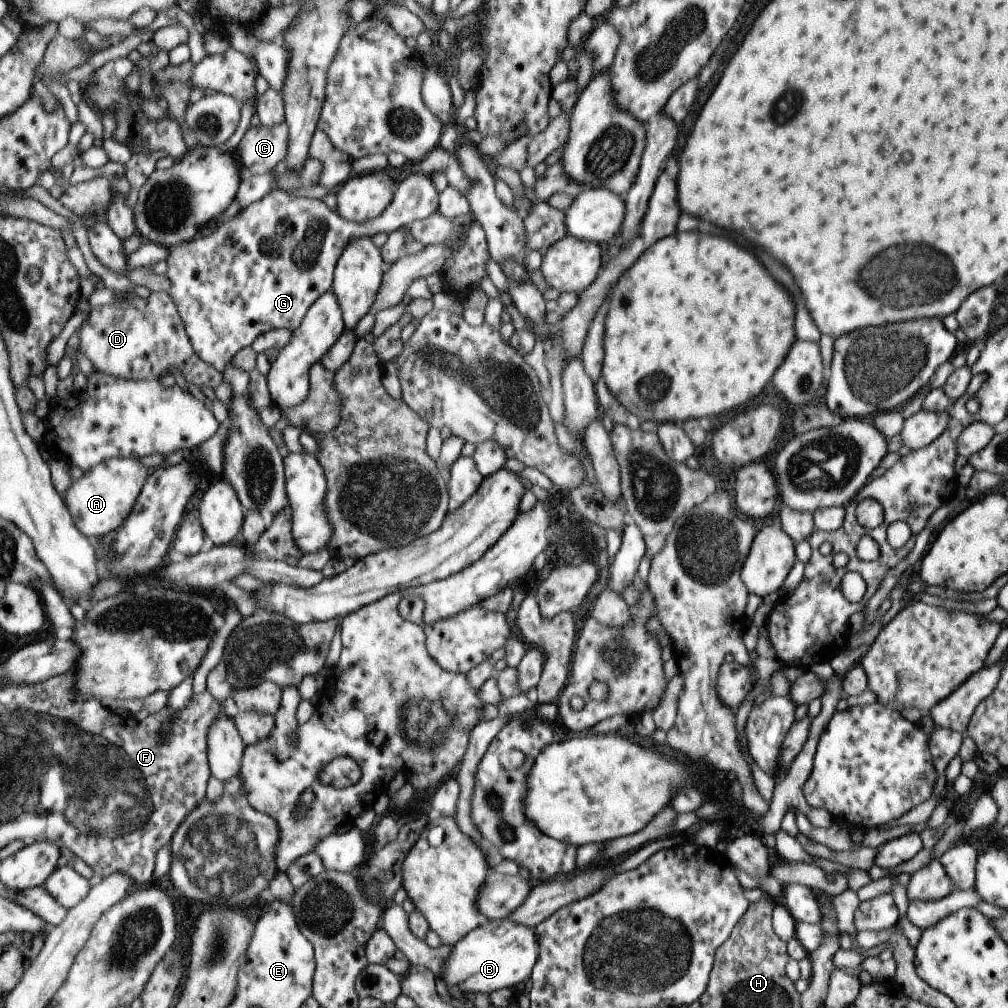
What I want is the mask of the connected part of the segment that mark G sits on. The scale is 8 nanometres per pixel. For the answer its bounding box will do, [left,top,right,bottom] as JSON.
[165,170,438,373]

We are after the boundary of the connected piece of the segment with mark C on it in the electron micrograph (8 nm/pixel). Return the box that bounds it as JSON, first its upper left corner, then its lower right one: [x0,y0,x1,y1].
[234,122,287,175]

